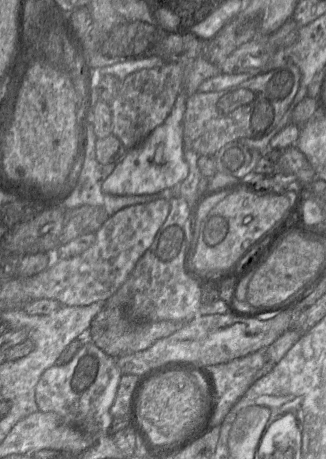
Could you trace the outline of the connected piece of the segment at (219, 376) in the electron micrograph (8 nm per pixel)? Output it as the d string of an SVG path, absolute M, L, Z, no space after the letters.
M255 351L227 363L207 367L214 377L218 397L212 427L221 425L249 387L269 371L265 351Z

